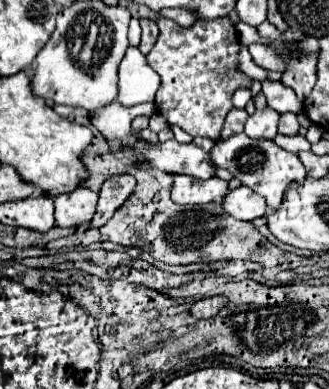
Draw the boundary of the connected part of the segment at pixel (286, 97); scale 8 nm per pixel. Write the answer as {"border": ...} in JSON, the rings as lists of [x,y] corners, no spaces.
{"border":[[[263,81],[263,95],[267,97],[267,105],[281,115],[303,111],[303,101],[297,99],[295,91],[281,85],[279,81]]]}

